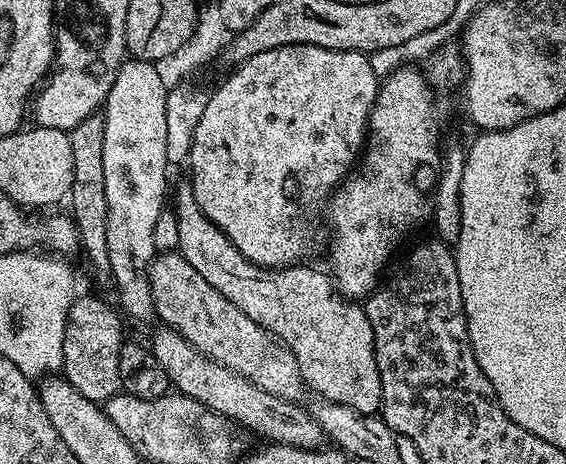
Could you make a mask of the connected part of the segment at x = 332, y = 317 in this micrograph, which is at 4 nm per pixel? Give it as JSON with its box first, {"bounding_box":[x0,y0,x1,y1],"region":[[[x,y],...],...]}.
{"bounding_box":[172,182,382,414],"region":[[[188,182],[173,185],[172,211],[178,220],[176,230],[180,233],[180,242],[177,251],[182,257],[212,286],[212,290],[220,290],[232,306],[244,310],[252,322],[259,324],[275,340],[281,340],[286,347],[294,351],[296,362],[300,366],[303,385],[314,391],[315,397],[329,400],[331,404],[343,404],[354,408],[358,412],[374,414],[382,406],[382,383],[380,382],[380,370],[376,366],[376,354],[374,353],[374,335],[372,334],[372,322],[368,322],[368,314],[361,303],[347,298],[338,291],[331,273],[321,272],[318,268],[305,268],[305,263],[291,264],[289,268],[261,268],[254,264],[220,229],[214,225],[200,210],[200,206],[194,197],[194,187]]]}

